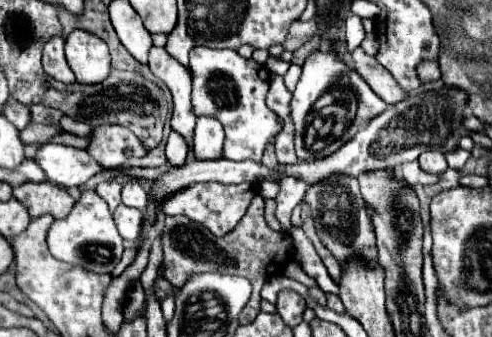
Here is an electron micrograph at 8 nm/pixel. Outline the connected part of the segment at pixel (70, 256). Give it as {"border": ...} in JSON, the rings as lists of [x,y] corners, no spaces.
{"border":[[[83,190],[81,198],[75,202],[73,210],[67,218],[55,220],[47,232],[47,244],[51,256],[61,262],[69,262],[73,266],[81,266],[83,270],[95,274],[109,274],[121,260],[125,250],[125,242],[113,224],[113,216],[103,198],[95,194],[95,190]]]}

